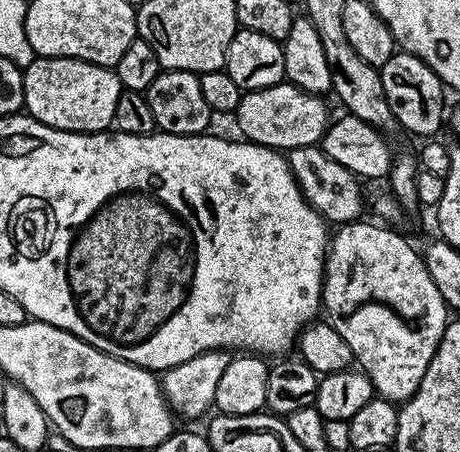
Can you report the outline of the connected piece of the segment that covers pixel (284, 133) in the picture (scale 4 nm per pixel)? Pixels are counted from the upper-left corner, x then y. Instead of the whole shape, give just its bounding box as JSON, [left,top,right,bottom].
[233,83,329,151]

